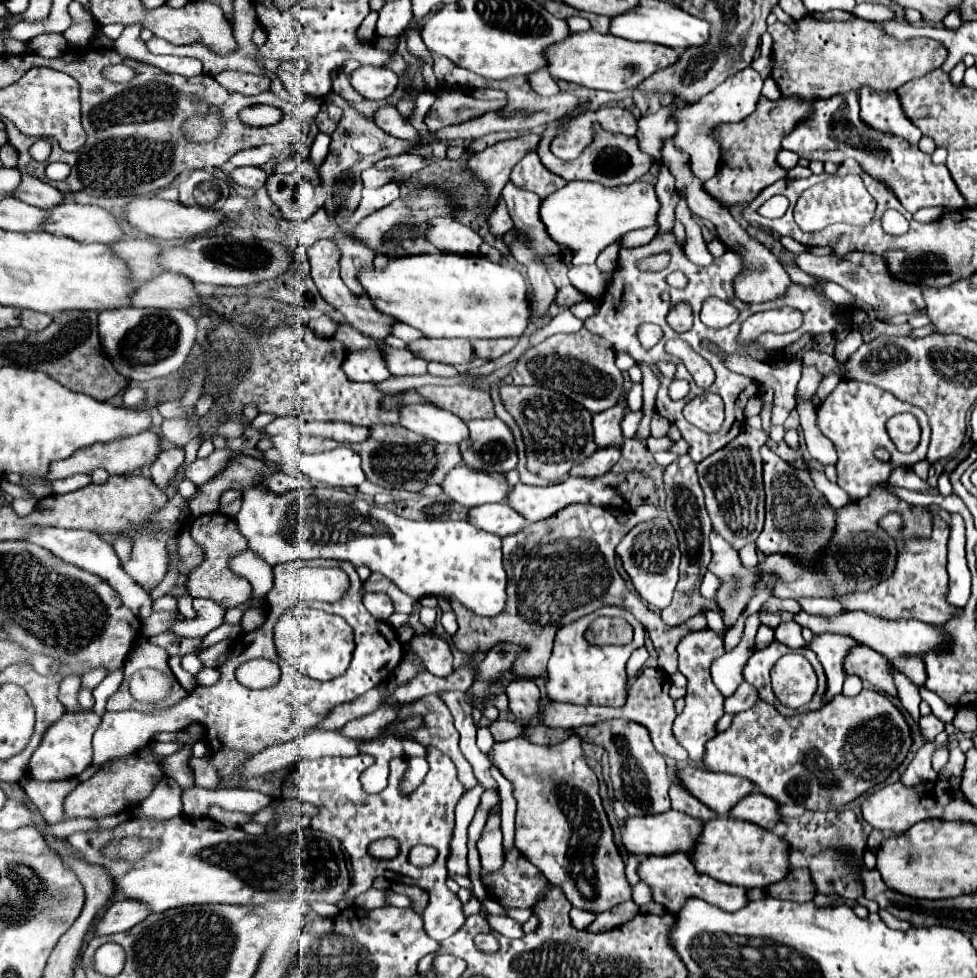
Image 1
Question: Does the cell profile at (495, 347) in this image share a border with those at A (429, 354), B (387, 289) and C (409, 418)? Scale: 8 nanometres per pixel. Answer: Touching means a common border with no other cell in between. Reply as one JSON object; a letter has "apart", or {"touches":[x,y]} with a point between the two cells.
{"A":{"touches":[472,348]},"B":{"touches":[495,338]},"C":"apart"}

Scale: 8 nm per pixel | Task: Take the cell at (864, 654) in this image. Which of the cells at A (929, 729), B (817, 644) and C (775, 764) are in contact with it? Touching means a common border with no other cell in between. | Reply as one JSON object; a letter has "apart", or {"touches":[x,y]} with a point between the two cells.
{"A":"apart","B":{"touches":[846,656]},"C":{"touches":[884,693]}}

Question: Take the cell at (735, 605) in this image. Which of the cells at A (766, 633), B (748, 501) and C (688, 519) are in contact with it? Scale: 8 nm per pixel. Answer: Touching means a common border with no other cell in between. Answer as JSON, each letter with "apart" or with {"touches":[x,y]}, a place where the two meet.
{"A":"apart","B":{"touches":[725,540]},"C":{"touches":[710,551]}}

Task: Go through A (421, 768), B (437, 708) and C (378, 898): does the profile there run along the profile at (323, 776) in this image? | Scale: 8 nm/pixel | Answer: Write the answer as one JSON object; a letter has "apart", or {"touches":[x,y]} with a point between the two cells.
{"A":{"touches":[423,777]},"B":{"touches":[453,762]},"C":{"touches":[361,893]}}

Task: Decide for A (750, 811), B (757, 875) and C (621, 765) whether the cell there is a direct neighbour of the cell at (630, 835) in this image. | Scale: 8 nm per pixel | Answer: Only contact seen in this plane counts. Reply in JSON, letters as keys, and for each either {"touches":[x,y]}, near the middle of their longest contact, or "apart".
{"A":"apart","B":{"touches":[699,837]},"C":{"touches":[650,814]}}

